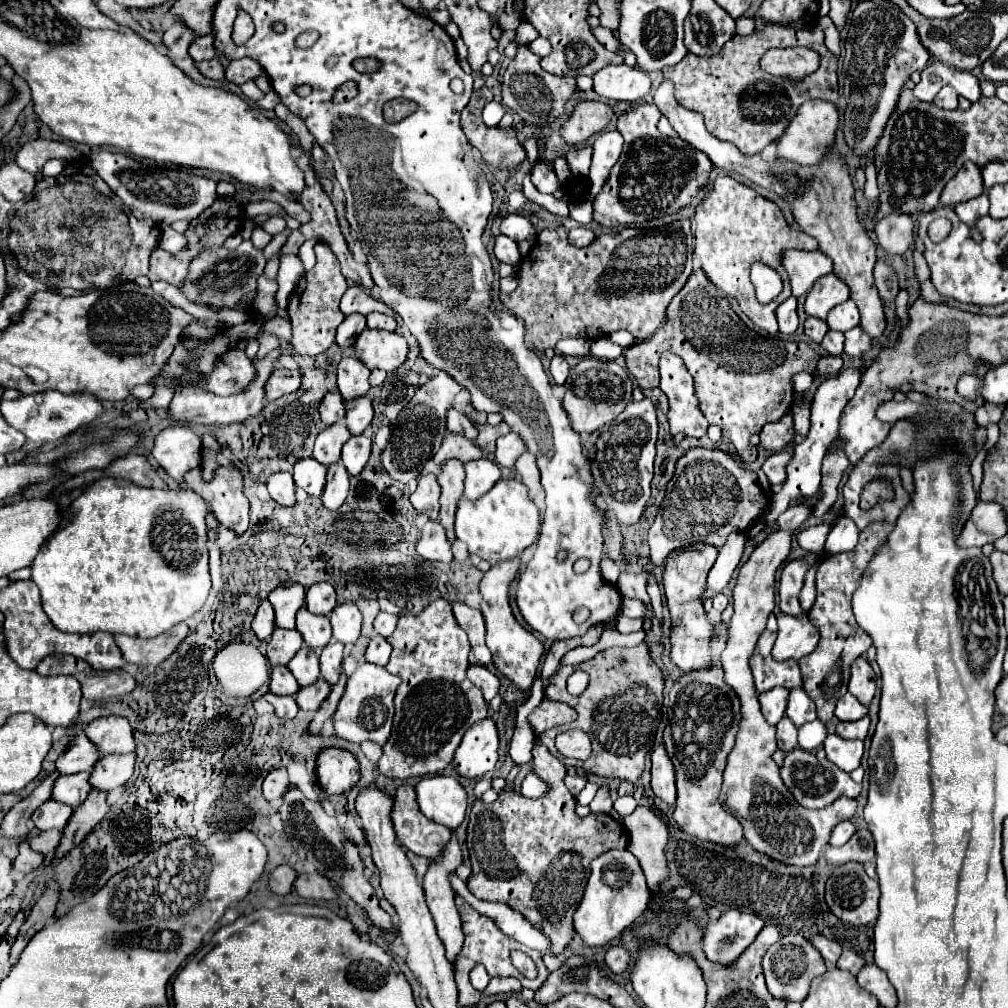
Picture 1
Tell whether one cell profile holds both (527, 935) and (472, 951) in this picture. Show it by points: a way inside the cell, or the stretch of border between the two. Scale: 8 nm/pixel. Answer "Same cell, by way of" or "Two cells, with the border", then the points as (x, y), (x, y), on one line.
Two cells, with the border (456, 896), (464, 898), (478, 913), (492, 918), (495, 924), (507, 936), (514, 938), (517, 942), (527, 946), (527, 948), (538, 950), (542, 955)

